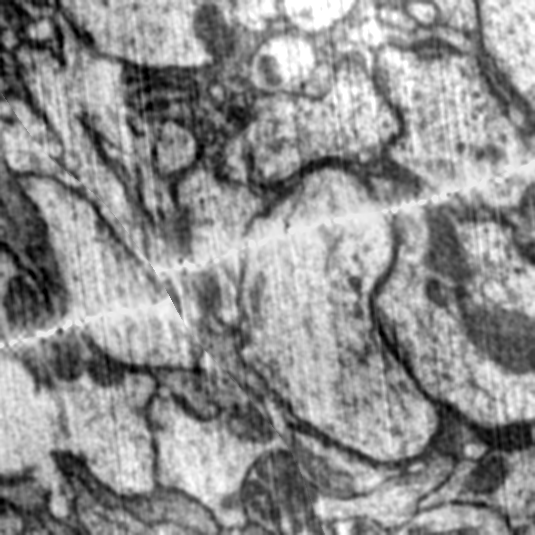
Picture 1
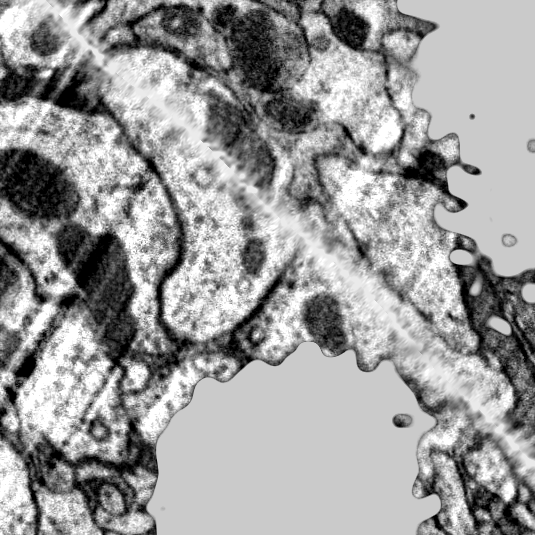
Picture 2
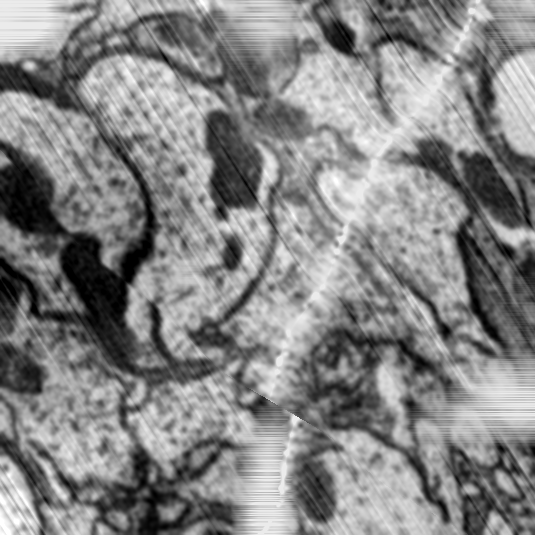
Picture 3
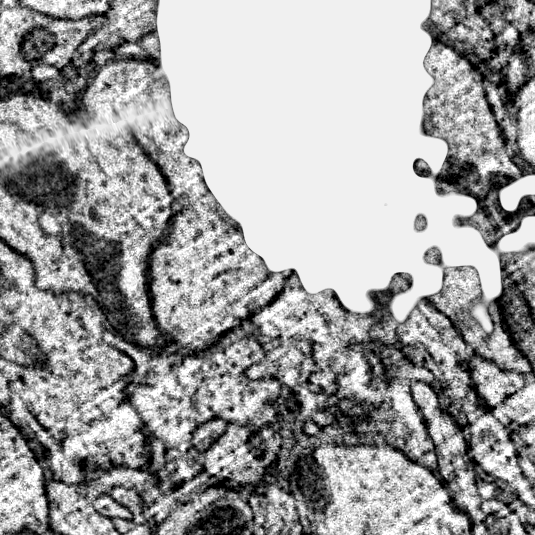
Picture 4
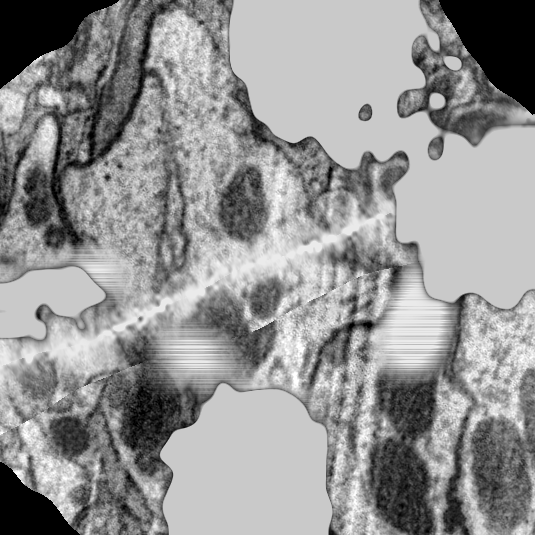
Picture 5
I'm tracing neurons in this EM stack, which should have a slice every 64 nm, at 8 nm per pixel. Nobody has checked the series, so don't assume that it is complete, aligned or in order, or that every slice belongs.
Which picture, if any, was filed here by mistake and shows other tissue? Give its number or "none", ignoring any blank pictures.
none

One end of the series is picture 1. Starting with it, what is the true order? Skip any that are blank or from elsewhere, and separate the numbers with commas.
1, 4, 3, 2, 5

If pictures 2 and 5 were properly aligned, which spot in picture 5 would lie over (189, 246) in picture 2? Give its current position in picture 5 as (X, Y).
(333, 335)

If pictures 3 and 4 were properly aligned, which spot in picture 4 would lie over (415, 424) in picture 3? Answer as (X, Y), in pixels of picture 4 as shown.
(435, 440)

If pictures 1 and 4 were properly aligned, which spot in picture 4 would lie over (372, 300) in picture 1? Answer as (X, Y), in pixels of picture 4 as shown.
(173, 212)

